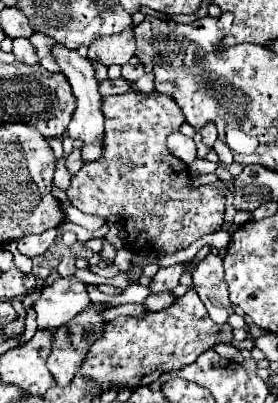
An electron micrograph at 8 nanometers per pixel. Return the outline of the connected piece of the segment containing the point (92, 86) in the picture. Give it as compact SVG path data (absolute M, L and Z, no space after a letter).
M56 43L50 51L50 55L56 59L56 63L60 65L62 73L66 75L72 93L76 97L76 111L72 115L72 121L68 125L68 135L72 135L74 139L80 139L84 143L92 143L92 141L100 141L104 139L104 115L100 109L102 103L102 95L98 93L98 81L94 77L94 67L86 57L80 57L76 49L68 49L62 43Z

